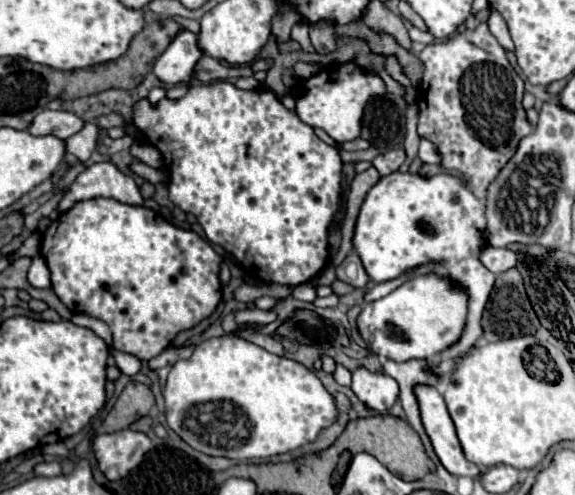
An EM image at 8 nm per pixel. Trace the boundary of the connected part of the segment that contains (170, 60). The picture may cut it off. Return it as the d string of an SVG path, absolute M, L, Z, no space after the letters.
M181 30L167 50L155 60L153 72L165 84L177 84L189 80L195 62L203 56L197 46L197 36L191 30Z

